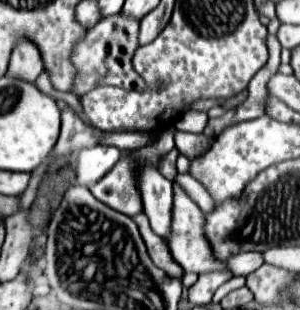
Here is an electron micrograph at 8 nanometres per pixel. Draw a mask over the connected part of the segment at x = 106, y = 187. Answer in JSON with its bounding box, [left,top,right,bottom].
[89,159,143,217]

